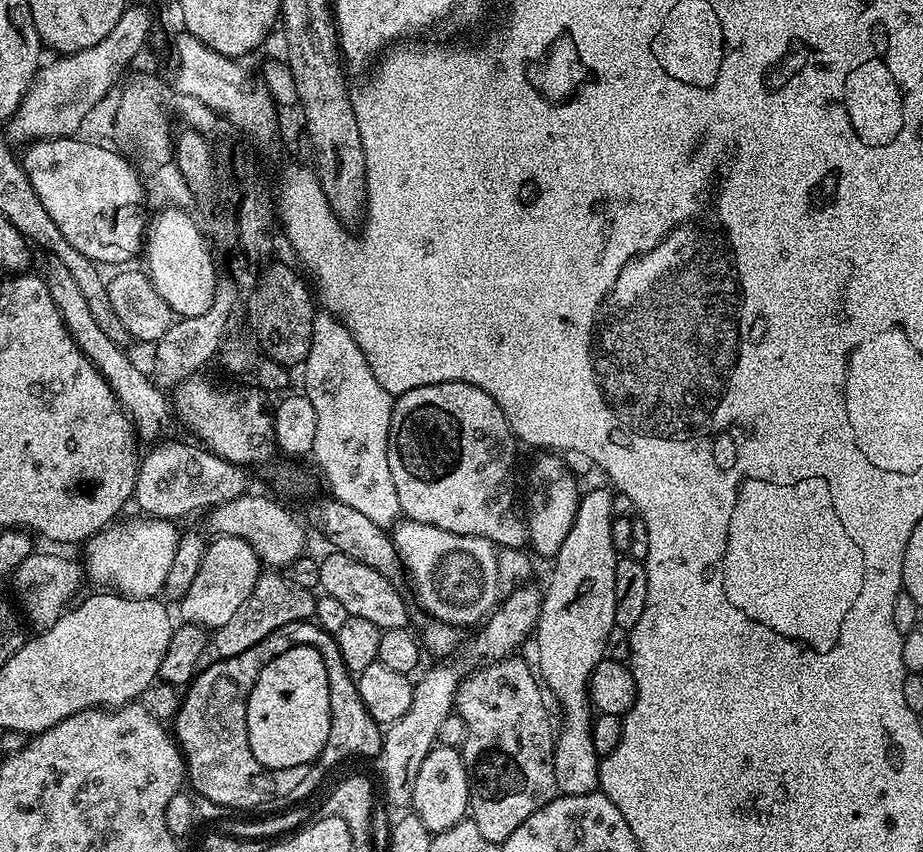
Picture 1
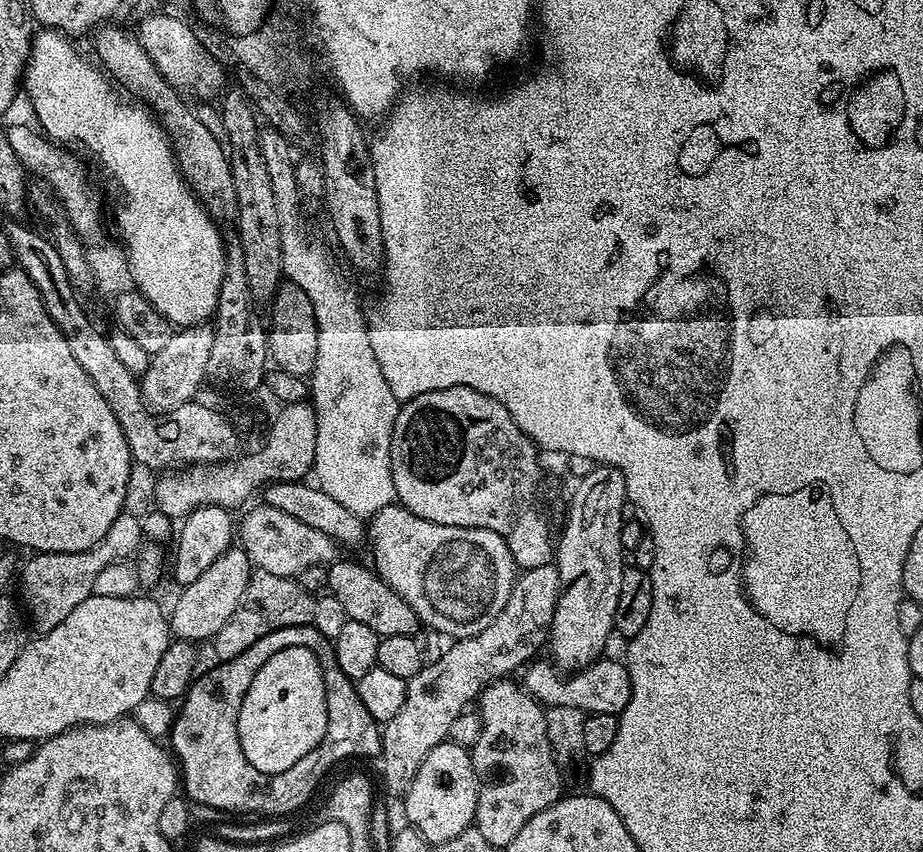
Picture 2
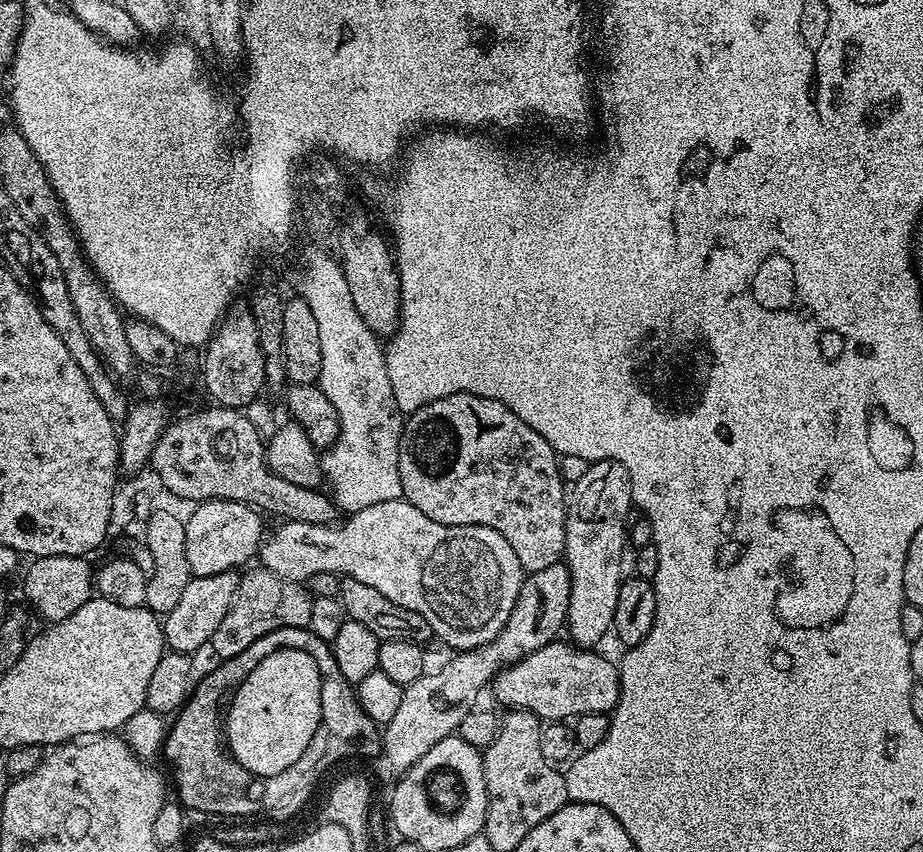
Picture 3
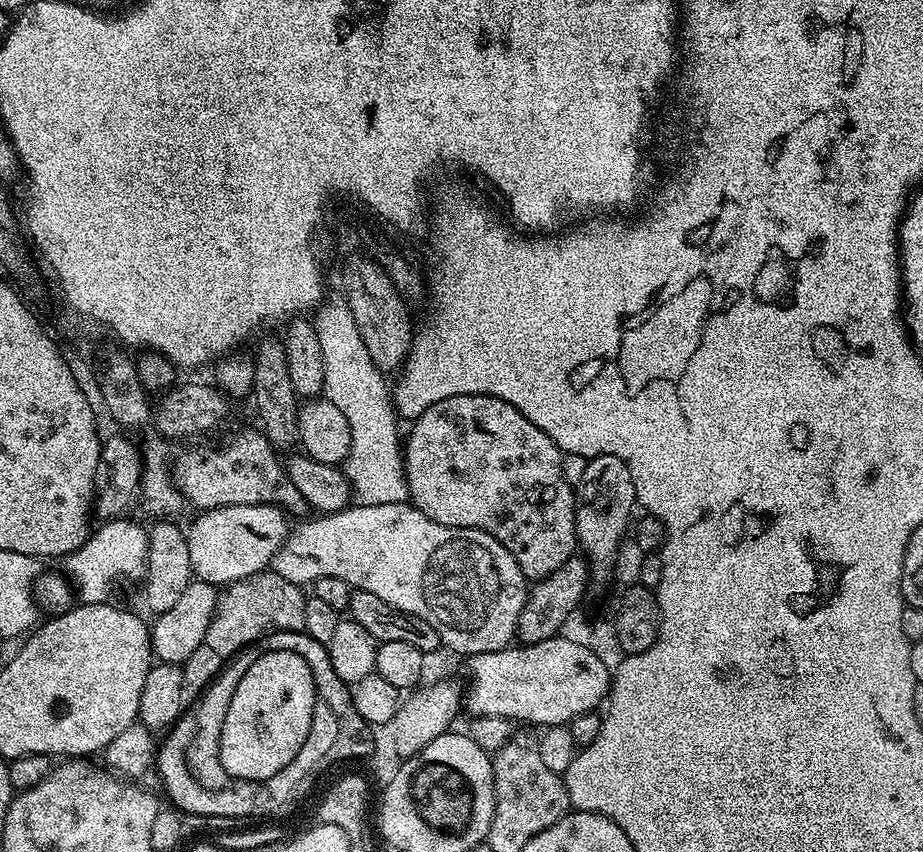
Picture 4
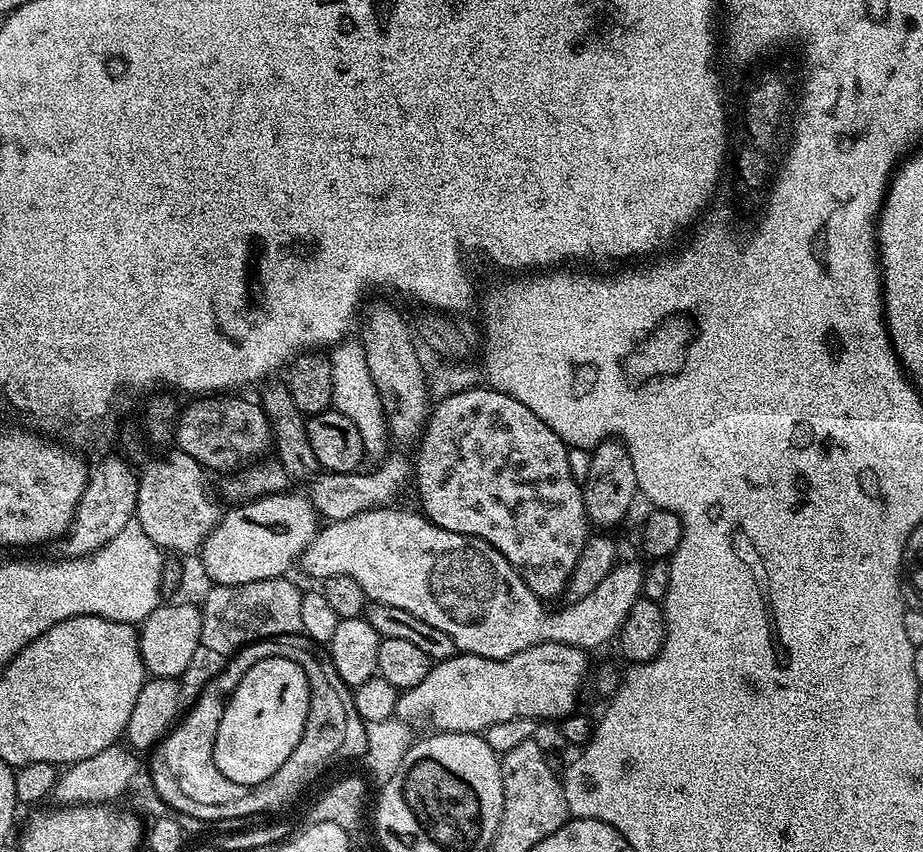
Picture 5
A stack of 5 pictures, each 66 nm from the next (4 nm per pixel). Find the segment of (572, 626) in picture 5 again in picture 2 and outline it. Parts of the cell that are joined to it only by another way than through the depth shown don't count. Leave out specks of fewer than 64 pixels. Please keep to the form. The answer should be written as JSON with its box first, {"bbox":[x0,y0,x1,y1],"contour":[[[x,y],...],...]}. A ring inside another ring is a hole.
{"bbox":[238,502,516,640],"contour":[[[263,502],[257,503],[257,508],[249,507],[248,513],[244,516],[244,521],[238,524],[238,540],[252,561],[253,569],[265,572],[266,574],[278,574],[279,576],[299,577],[306,566],[325,566],[332,563],[338,556],[338,545],[336,541],[326,538],[318,530],[313,530],[311,526],[306,526],[303,522],[298,522],[298,518],[290,518],[290,514],[282,514],[282,510],[274,510],[270,505]],[[398,502],[378,510],[371,517],[366,528],[366,540],[369,545],[372,543],[374,571],[415,610],[421,625],[428,627],[429,624],[447,638],[461,640],[482,634],[482,630],[502,614],[512,593],[512,585],[516,583],[516,562],[506,542],[494,534],[494,530],[426,522],[426,518],[418,518],[418,514],[406,510]]]}

